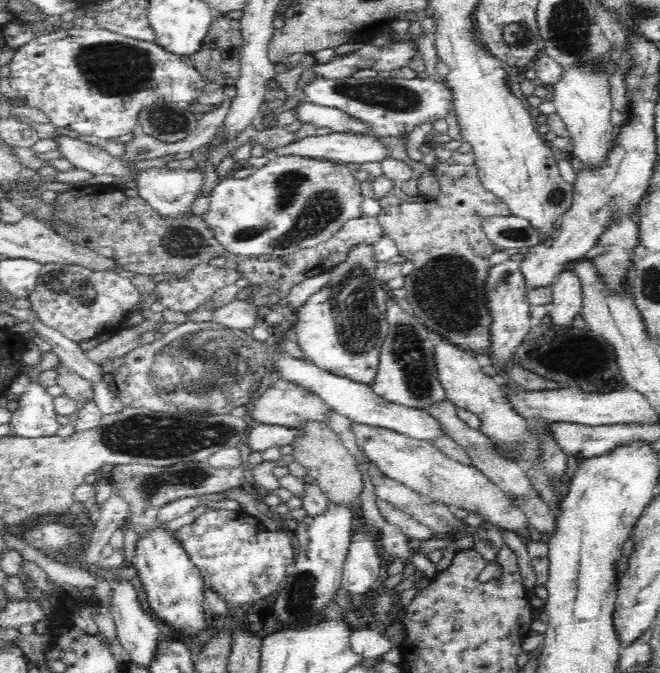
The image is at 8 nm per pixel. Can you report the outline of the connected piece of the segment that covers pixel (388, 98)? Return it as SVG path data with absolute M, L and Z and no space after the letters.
M378 73L374 77L348 77L342 80L310 81L301 91L308 103L338 109L344 115L367 126L375 137L394 138L402 134L410 134L422 124L434 124L438 120L446 120L450 112L454 112L455 94L448 83L434 80L431 77L422 79L384 78Z

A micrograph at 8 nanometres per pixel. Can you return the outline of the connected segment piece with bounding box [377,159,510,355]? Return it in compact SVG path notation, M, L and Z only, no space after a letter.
M448 159L446 162L434 163L431 171L440 186L434 198L418 196L412 202L401 201L398 207L387 206L380 210L377 219L382 227L383 236L394 240L399 255L414 264L414 272L405 276L403 287L407 292L405 298L410 302L409 310L414 310L414 316L420 318L420 324L428 326L430 330L444 336L446 341L474 355L490 355L492 354L490 326L494 322L494 315L488 307L488 301L486 301L488 291L484 286L491 268L489 259L494 254L496 246L484 234L482 222L488 216L508 216L510 209L494 194L483 188L476 165L462 165L456 160Z

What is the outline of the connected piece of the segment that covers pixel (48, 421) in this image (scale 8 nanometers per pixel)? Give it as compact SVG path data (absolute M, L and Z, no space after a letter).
M18 374L9 385L10 391L19 398L18 408L12 413L10 434L18 438L54 436L60 424L56 421L53 397L31 380L28 374Z

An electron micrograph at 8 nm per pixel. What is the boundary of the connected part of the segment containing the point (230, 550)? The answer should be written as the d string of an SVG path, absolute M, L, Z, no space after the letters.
M222 508L207 509L194 522L178 529L176 537L182 541L184 549L188 551L190 559L203 576L205 587L214 590L218 597L229 605L252 604L277 594L286 578L287 568L293 561L292 543L284 540L283 534L273 529L264 519L256 519L248 515L242 508L233 512Z

